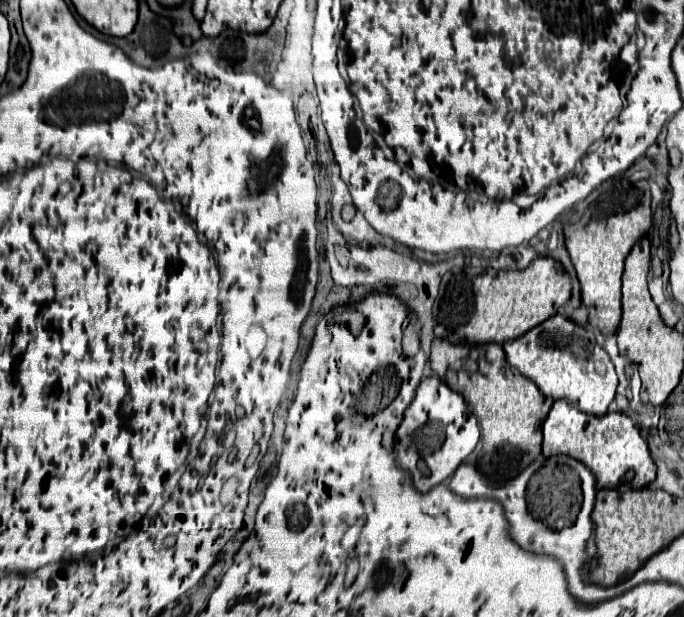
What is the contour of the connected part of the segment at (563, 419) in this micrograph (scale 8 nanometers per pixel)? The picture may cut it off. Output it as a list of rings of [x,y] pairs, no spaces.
[[[560,399],[554,401],[546,421],[544,421],[544,445],[542,445],[542,453],[544,457],[552,457],[552,455],[570,455],[576,461],[584,461],[584,465],[588,465],[588,469],[592,469],[592,473],[598,479],[598,489],[602,487],[618,487],[626,481],[628,471],[638,471],[634,473],[634,487],[646,487],[648,483],[652,483],[656,479],[656,465],[650,457],[650,449],[648,443],[640,437],[640,429],[632,423],[632,419],[624,413],[606,413],[602,417],[594,417],[594,415],[586,415],[582,411],[578,411],[576,407],[572,407],[568,401]]]

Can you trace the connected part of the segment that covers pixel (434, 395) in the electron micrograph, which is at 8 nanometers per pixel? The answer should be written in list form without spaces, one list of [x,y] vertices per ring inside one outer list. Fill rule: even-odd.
[[[426,377],[418,387],[412,405],[406,409],[402,425],[396,431],[396,459],[402,469],[412,473],[414,487],[420,493],[426,493],[456,471],[456,467],[474,451],[478,439],[478,421],[470,413],[464,397],[452,391],[438,377]]]

